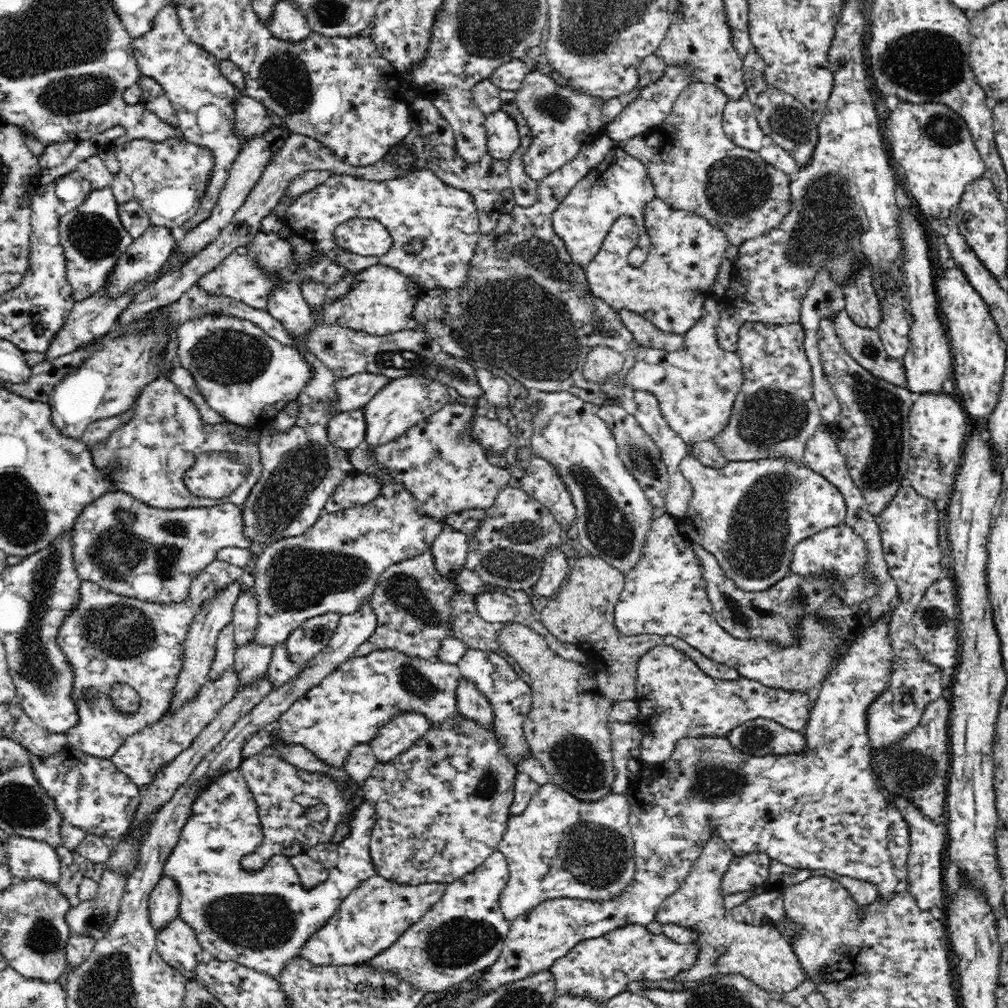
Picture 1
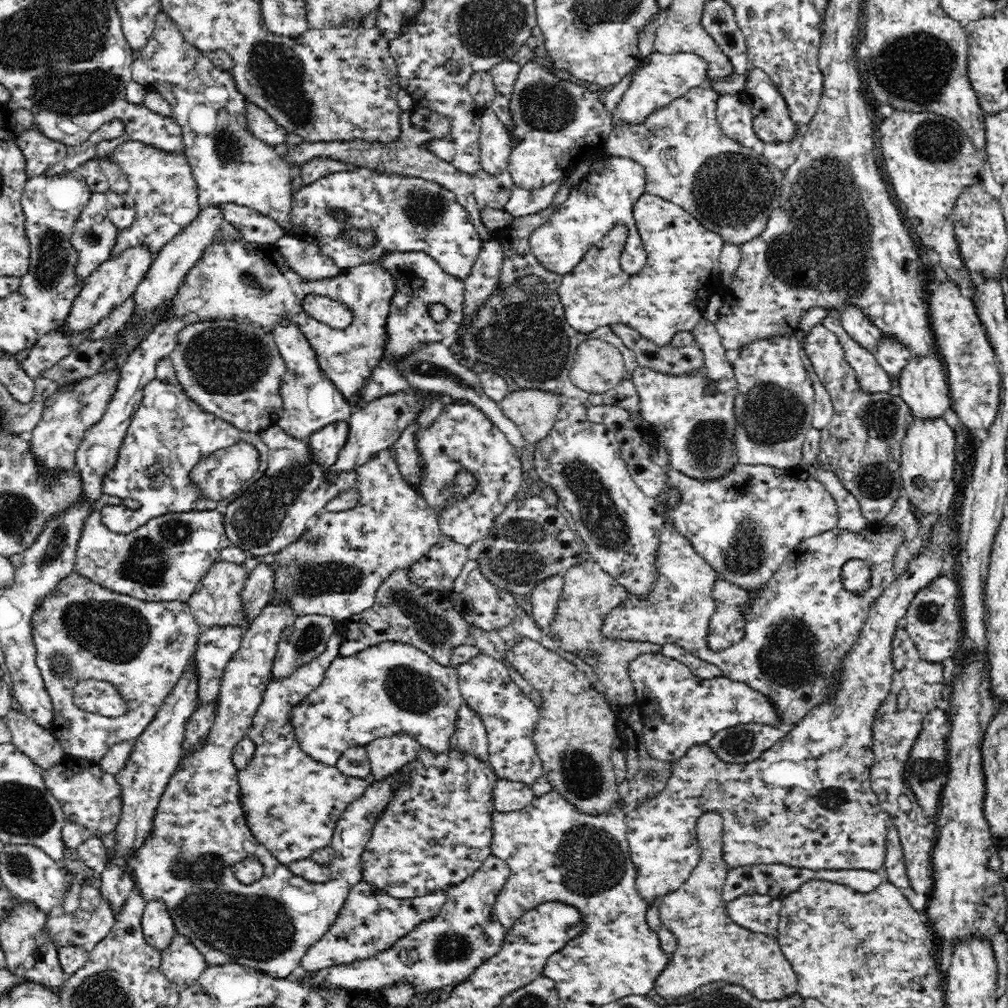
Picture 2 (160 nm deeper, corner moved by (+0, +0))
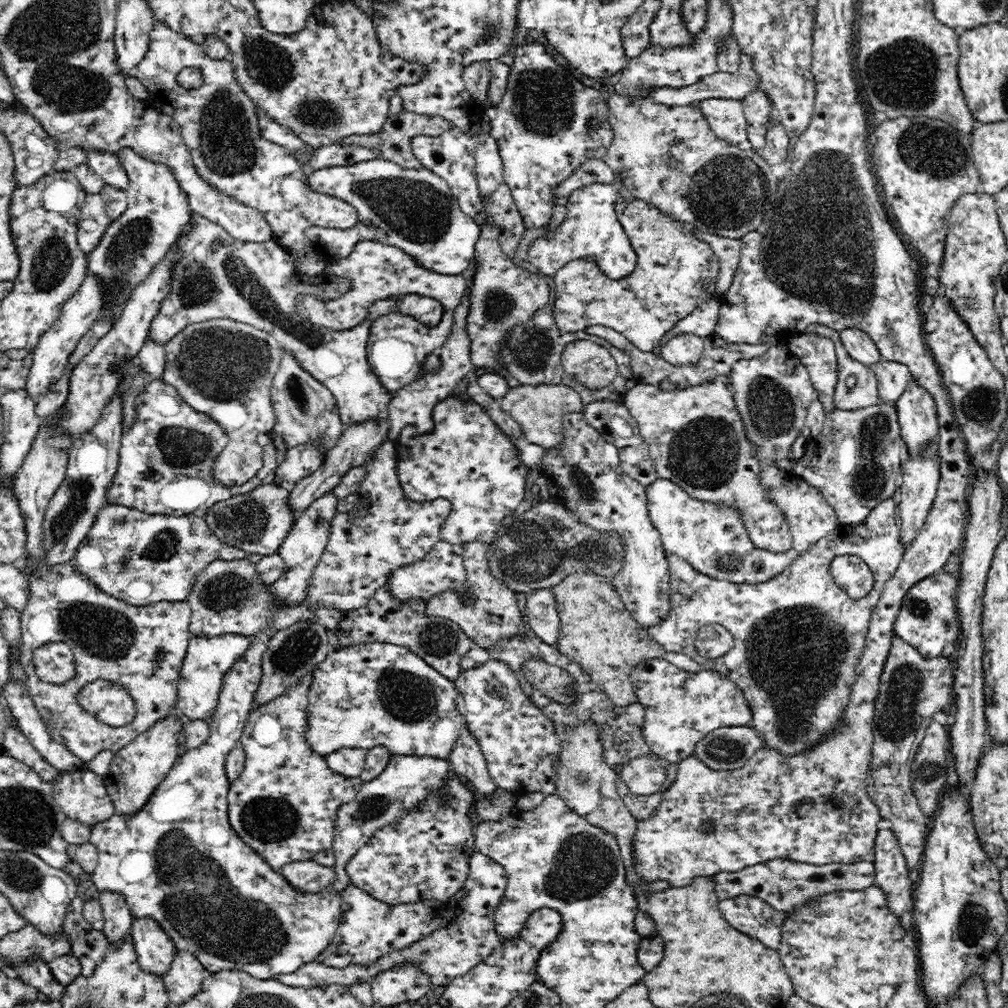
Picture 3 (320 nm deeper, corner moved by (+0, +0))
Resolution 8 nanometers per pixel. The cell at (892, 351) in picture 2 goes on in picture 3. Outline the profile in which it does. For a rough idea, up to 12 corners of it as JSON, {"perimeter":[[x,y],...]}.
{"perimeter":[[882,357],[870,366],[879,395],[897,401],[913,376],[901,360]]}

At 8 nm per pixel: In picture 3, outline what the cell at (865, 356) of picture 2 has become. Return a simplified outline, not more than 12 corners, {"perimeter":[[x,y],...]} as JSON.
{"perimeter":[[812,323],[807,331],[836,342],[838,408],[882,400],[874,369],[850,356],[841,332]]}

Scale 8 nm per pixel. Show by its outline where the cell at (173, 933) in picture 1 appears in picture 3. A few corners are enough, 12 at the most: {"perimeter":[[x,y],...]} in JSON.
{"perimeter":[[178,950],[162,972],[172,1004],[194,996],[210,971]]}

